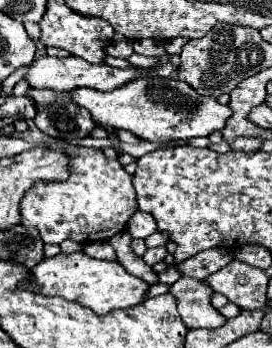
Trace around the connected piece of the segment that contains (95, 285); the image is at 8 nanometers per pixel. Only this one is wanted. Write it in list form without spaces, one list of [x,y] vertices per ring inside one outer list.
[[[59,253],[55,257],[43,259],[41,265],[31,269],[29,277],[17,287],[41,293],[45,297],[59,295],[67,301],[93,309],[93,313],[97,313],[97,315],[105,315],[111,309],[133,307],[143,301],[143,295],[149,289],[149,285],[143,279],[129,275],[117,261],[101,261],[101,259],[93,259],[85,253],[71,253],[71,255]]]

